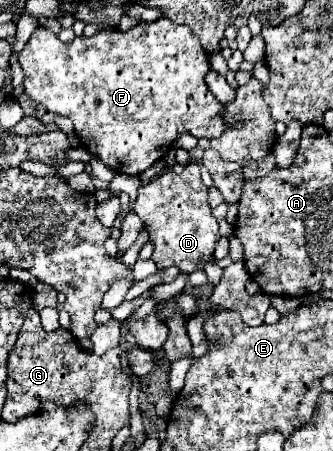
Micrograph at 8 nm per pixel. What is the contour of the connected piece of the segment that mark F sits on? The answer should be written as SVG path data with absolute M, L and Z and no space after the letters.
M166 16L148 24L136 24L128 32L104 30L92 38L78 36L70 44L64 44L52 30L40 26L18 54L18 64L24 70L24 90L30 100L44 106L46 112L70 118L90 154L120 174L140 174L150 168L182 132L190 132L196 138L218 138L226 128L222 122L224 106L204 84L204 76L210 70L208 54L188 26L180 26Z

